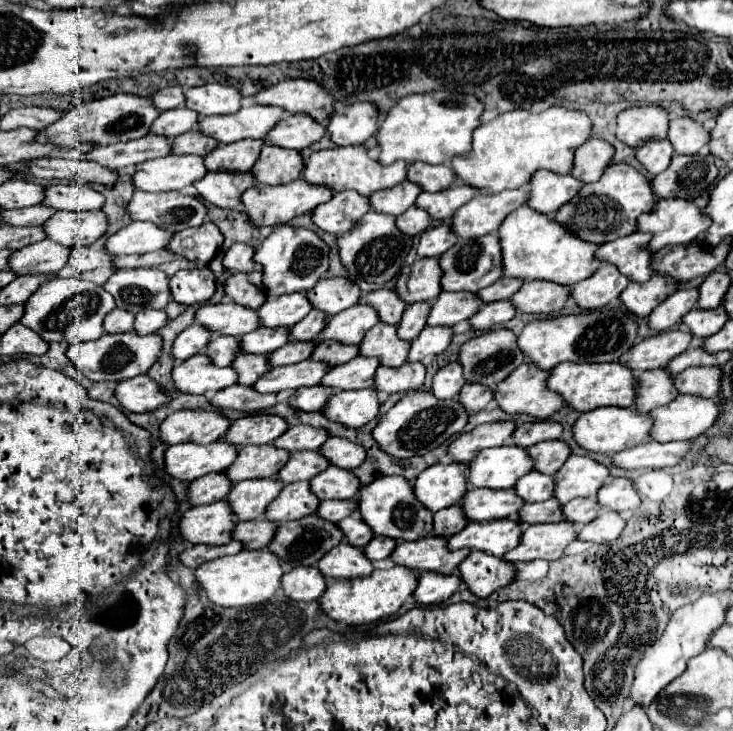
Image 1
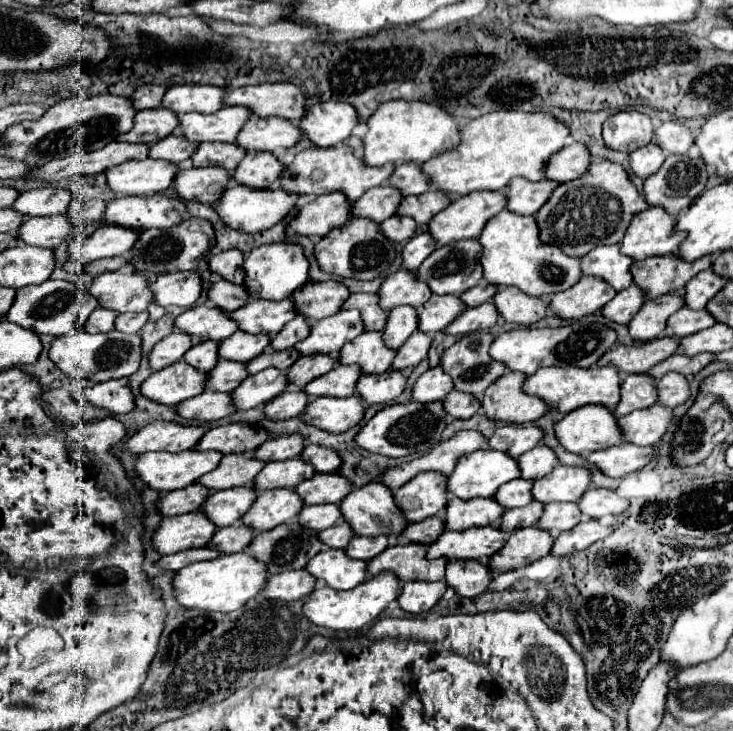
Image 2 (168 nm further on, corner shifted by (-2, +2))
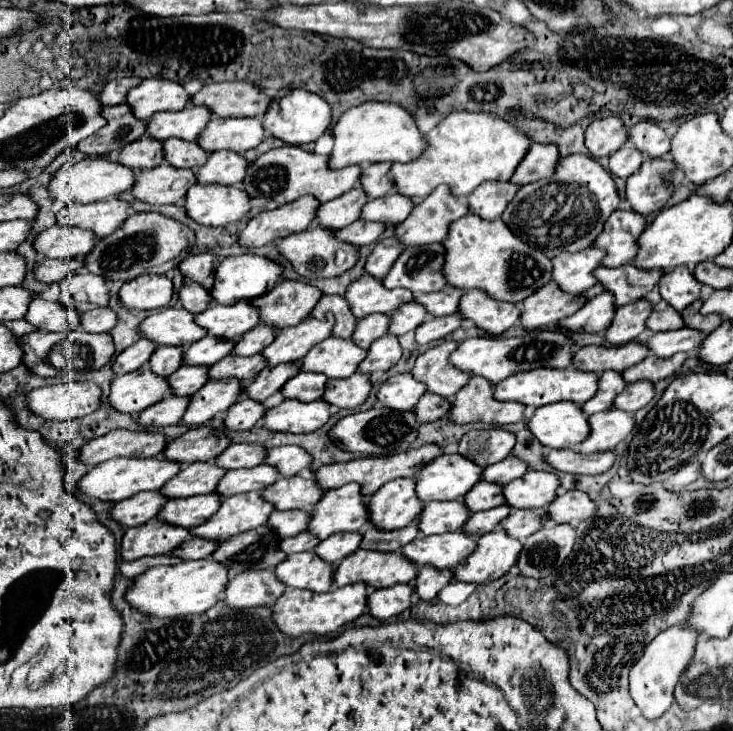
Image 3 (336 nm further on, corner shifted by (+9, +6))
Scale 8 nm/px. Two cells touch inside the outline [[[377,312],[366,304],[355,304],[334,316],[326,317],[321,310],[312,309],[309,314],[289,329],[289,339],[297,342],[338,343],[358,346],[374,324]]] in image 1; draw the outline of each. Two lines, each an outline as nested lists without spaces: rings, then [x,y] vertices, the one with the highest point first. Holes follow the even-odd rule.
[[[355,304],[334,316],[326,317],[325,328],[317,333],[312,344],[338,343],[358,346],[374,324],[378,323],[377,312],[366,304]]]
[[[312,309],[309,314],[289,329],[289,339],[297,342],[310,342],[325,328],[326,315],[321,310]]]

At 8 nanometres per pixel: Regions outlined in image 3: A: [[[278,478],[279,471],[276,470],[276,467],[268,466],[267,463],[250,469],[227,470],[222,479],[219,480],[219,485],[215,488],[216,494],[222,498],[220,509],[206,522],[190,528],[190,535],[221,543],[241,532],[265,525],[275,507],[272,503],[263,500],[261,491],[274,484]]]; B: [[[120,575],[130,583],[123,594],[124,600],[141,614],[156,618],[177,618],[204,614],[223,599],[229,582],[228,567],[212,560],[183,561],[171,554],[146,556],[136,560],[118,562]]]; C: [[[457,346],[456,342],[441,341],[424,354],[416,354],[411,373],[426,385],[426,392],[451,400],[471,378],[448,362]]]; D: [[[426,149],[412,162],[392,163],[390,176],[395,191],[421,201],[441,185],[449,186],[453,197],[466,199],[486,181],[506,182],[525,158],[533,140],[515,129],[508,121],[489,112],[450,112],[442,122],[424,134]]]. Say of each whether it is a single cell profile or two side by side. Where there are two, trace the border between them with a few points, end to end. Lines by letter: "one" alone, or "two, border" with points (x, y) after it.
A: two, border (260, 491), (253, 490), (236, 493), (222, 499)
B: two, border (182, 561), (175, 564), (155, 565), (140, 573), (130, 582)
C: one
D: one

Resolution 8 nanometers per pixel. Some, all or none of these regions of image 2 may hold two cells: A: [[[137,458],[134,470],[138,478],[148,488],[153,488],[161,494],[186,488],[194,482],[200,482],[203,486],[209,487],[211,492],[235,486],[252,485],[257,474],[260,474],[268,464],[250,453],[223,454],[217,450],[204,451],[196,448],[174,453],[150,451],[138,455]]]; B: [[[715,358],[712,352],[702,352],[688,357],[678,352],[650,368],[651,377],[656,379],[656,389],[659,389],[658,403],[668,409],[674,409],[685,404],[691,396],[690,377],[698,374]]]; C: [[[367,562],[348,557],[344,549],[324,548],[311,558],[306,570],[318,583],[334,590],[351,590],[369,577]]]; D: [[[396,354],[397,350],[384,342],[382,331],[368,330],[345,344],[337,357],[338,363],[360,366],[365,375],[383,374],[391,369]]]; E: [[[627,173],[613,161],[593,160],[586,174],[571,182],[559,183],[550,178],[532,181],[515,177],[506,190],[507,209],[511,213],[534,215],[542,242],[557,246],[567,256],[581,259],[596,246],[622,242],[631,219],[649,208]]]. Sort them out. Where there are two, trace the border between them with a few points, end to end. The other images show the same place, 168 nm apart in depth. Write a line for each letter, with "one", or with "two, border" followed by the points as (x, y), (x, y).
A: two, border (224, 454), (218, 464), (205, 473), (198, 481)
B: two, border (689, 377), (683, 373), (669, 371), (656, 380)
C: one
D: one
E: two, border (559, 183), (547, 201), (536, 212), (536, 215)

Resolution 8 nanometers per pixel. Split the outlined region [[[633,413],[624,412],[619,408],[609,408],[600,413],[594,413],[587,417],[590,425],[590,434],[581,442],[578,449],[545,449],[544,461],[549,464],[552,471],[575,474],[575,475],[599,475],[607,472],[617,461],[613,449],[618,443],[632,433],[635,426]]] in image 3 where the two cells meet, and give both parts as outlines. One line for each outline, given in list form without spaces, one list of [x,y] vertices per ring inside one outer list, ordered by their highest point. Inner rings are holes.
[[[609,408],[587,417],[590,434],[578,446],[579,454],[592,454],[613,451],[618,443],[632,433],[635,426],[633,413],[624,412],[619,408]]]
[[[545,449],[544,461],[552,471],[575,475],[599,475],[607,472],[617,461],[613,451],[579,454],[572,449]]]

